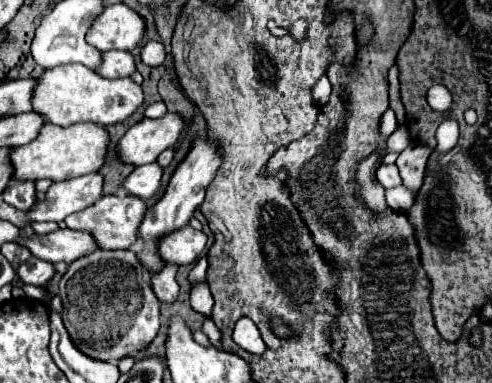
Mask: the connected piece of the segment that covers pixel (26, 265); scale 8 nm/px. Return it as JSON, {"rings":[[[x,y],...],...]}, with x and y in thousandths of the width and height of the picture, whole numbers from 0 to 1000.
{"rings":[[[63,668],[55,684],[47,684],[35,700],[35,721],[51,742],[71,742],[71,747],[96,747],[112,726],[112,695],[104,684],[87,684],[71,668]]]}

